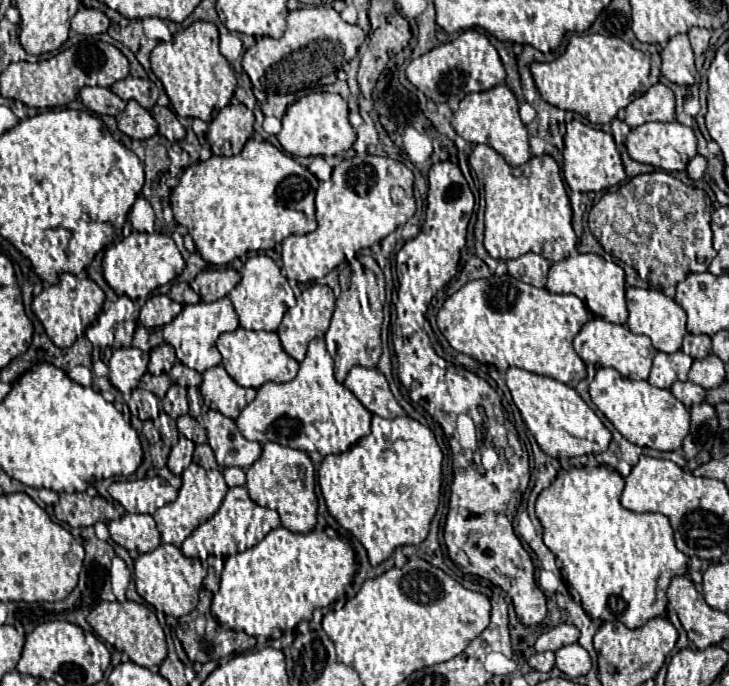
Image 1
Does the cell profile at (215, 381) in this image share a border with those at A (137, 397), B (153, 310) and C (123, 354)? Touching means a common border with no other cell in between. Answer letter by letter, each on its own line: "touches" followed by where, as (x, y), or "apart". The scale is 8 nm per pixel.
A: apart
B: apart
C: apart

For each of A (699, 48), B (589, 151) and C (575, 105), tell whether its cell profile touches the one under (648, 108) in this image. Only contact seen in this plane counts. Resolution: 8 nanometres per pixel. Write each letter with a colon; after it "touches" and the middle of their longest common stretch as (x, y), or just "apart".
A: apart
B: apart
C: touches (639, 96)

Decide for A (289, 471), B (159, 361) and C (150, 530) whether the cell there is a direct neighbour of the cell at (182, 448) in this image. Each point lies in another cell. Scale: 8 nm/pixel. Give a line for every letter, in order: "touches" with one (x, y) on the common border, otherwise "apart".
A: apart
B: apart
C: apart

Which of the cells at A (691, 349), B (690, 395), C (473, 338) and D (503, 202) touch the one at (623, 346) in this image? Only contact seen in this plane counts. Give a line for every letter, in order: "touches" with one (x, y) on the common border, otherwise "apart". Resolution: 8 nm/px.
A: apart
B: apart
C: touches (575, 336)
D: apart

